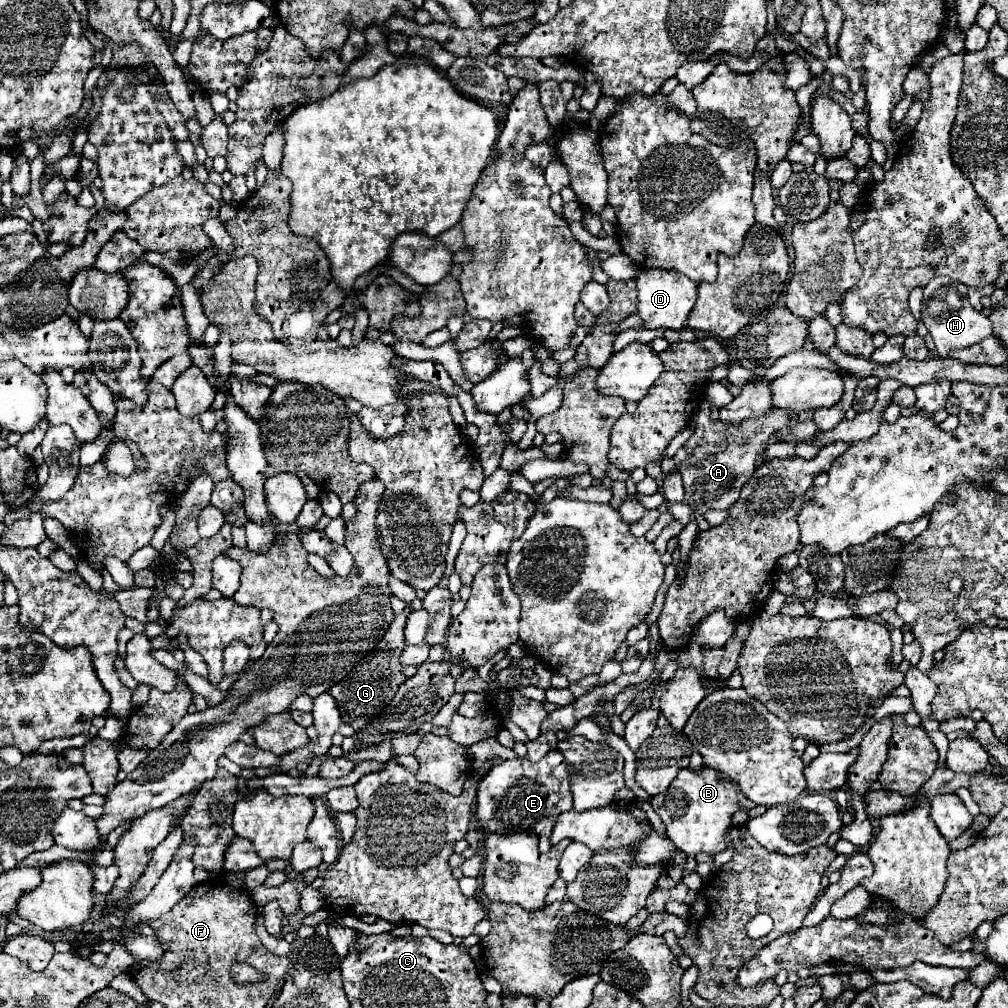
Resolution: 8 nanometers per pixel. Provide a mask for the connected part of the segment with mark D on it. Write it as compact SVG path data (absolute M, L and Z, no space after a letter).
M642 269L636 277L638 285L638 303L636 303L636 315L642 319L642 329L682 329L686 327L686 319L696 303L696 283L682 273L666 271L666 269Z

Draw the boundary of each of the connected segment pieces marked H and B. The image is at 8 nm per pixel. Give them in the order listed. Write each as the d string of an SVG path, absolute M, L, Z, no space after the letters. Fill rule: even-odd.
M934 277L924 287L922 321L928 329L928 333L932 335L940 357L948 357L948 353L952 353L952 351L976 345L992 333L992 325L990 325L988 317L984 313L976 311L966 298L967 286L960 281L950 279L950 277Z
M704 767L700 771L678 771L668 791L652 797L650 803L666 825L666 833L674 841L674 845L692 857L702 851L710 855L724 851L724 831L730 825L732 813L738 811L739 807L749 811L756 806L738 789L736 783L732 783L730 779L726 779L726 775L720 775L720 771L710 767Z

